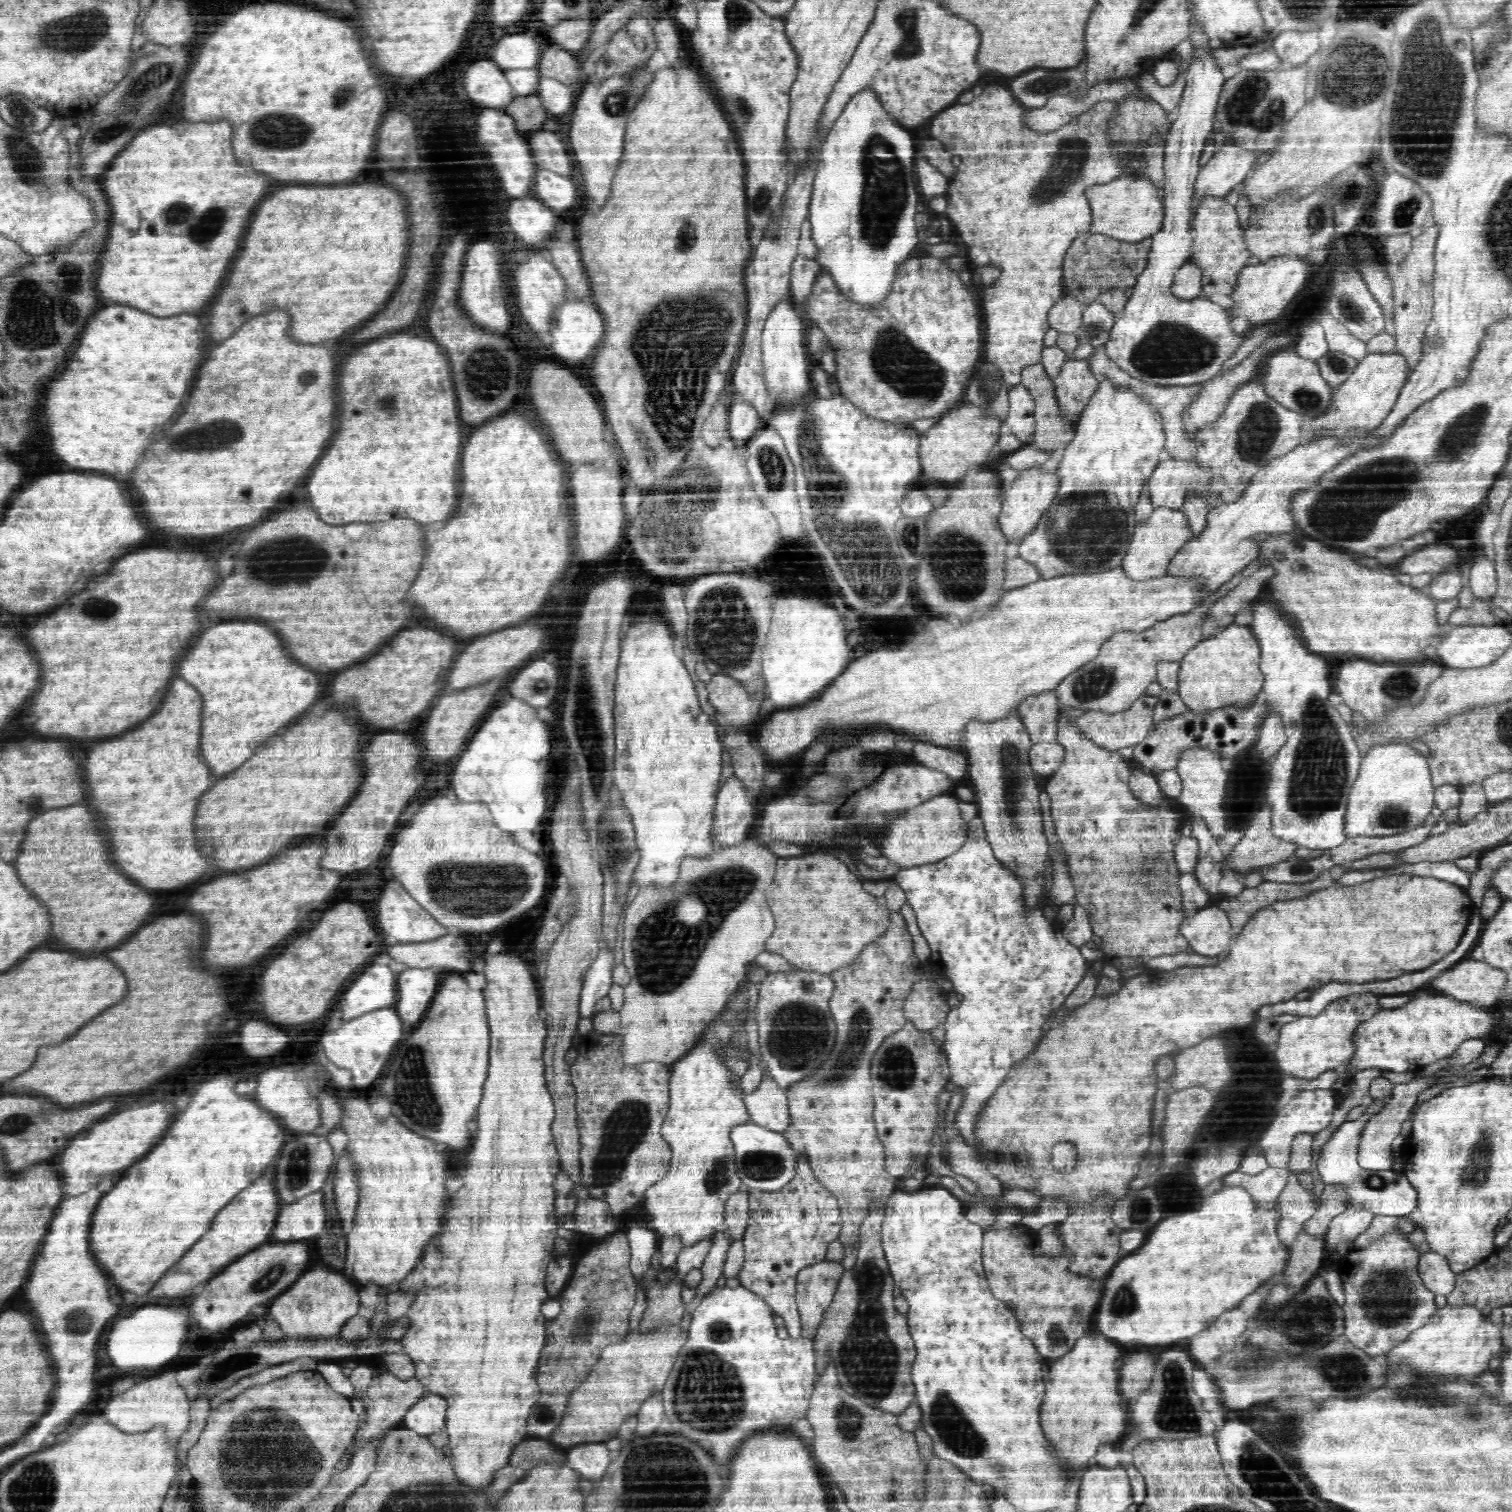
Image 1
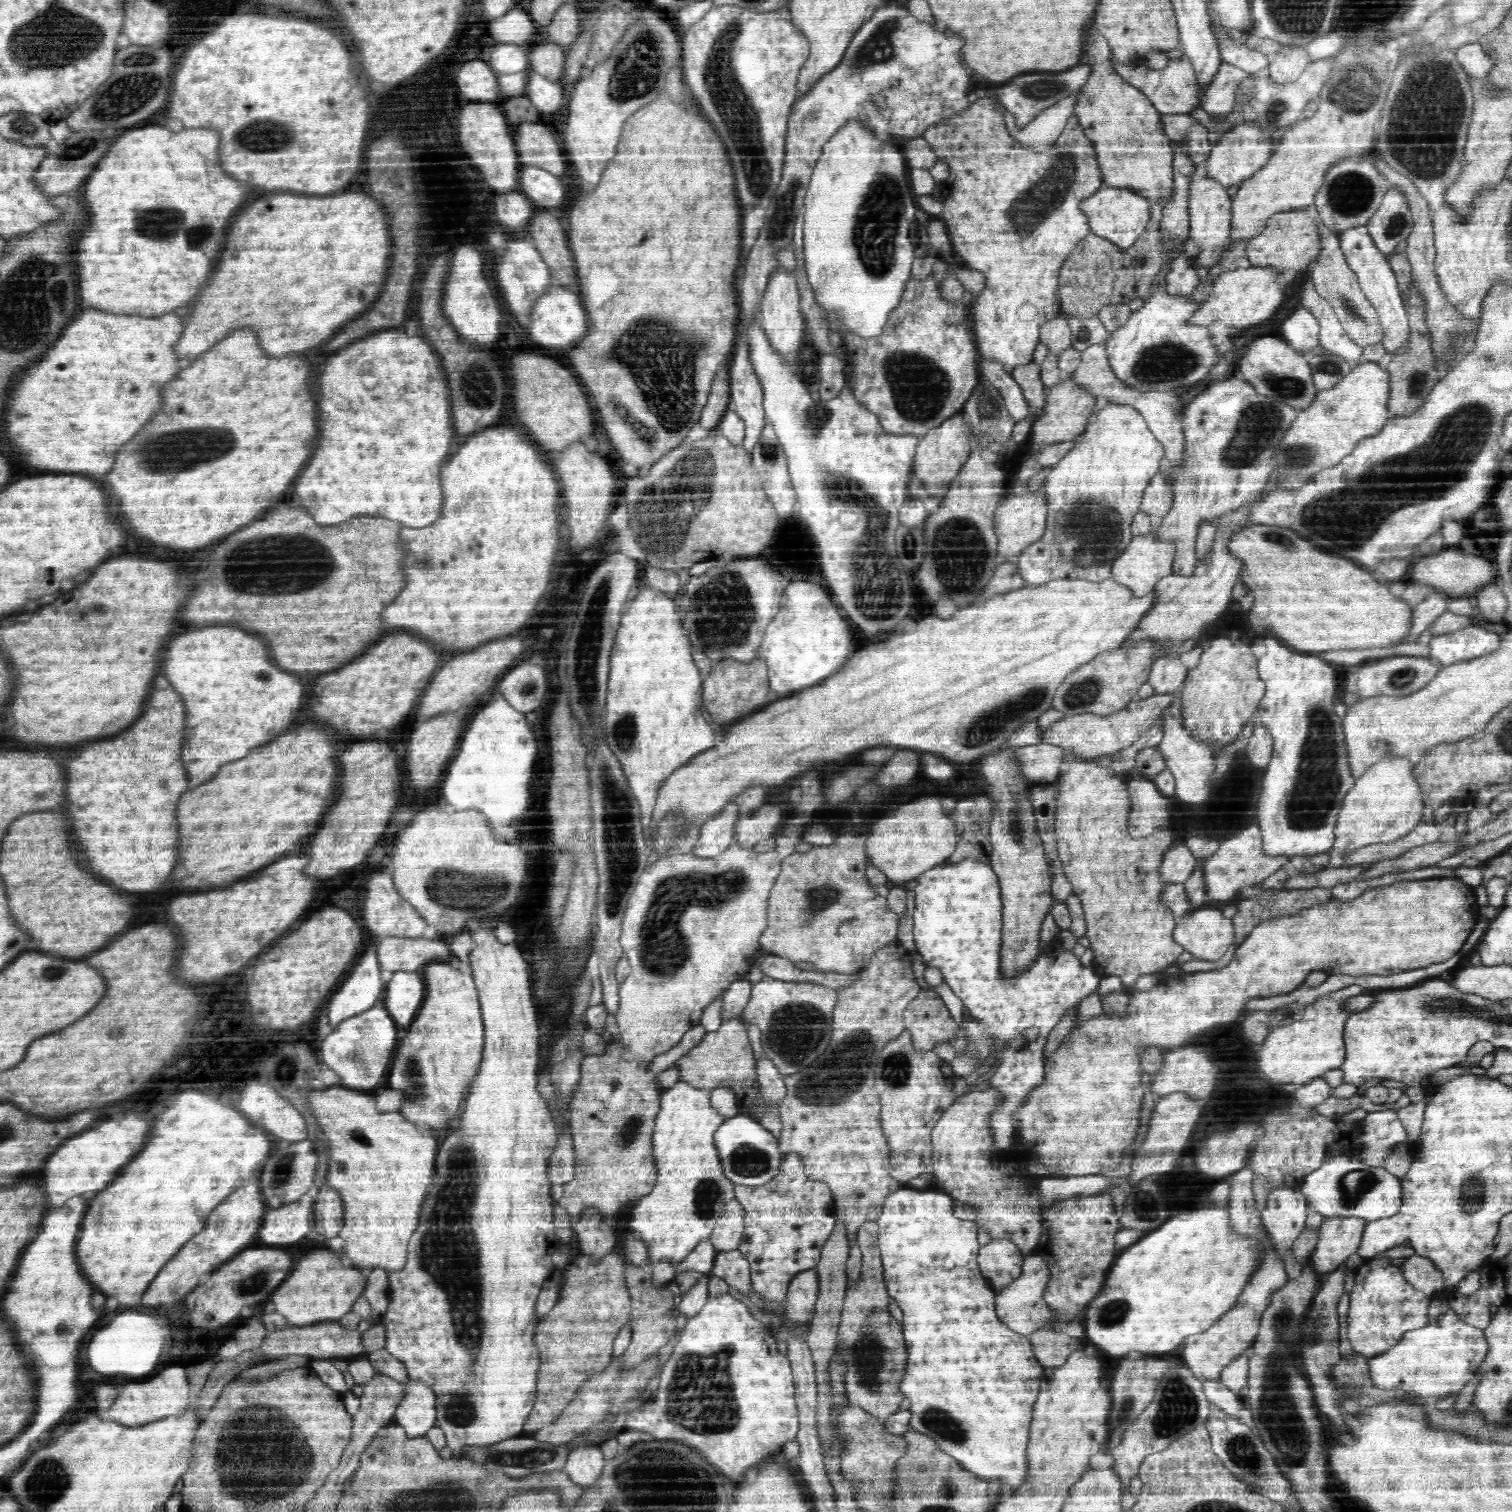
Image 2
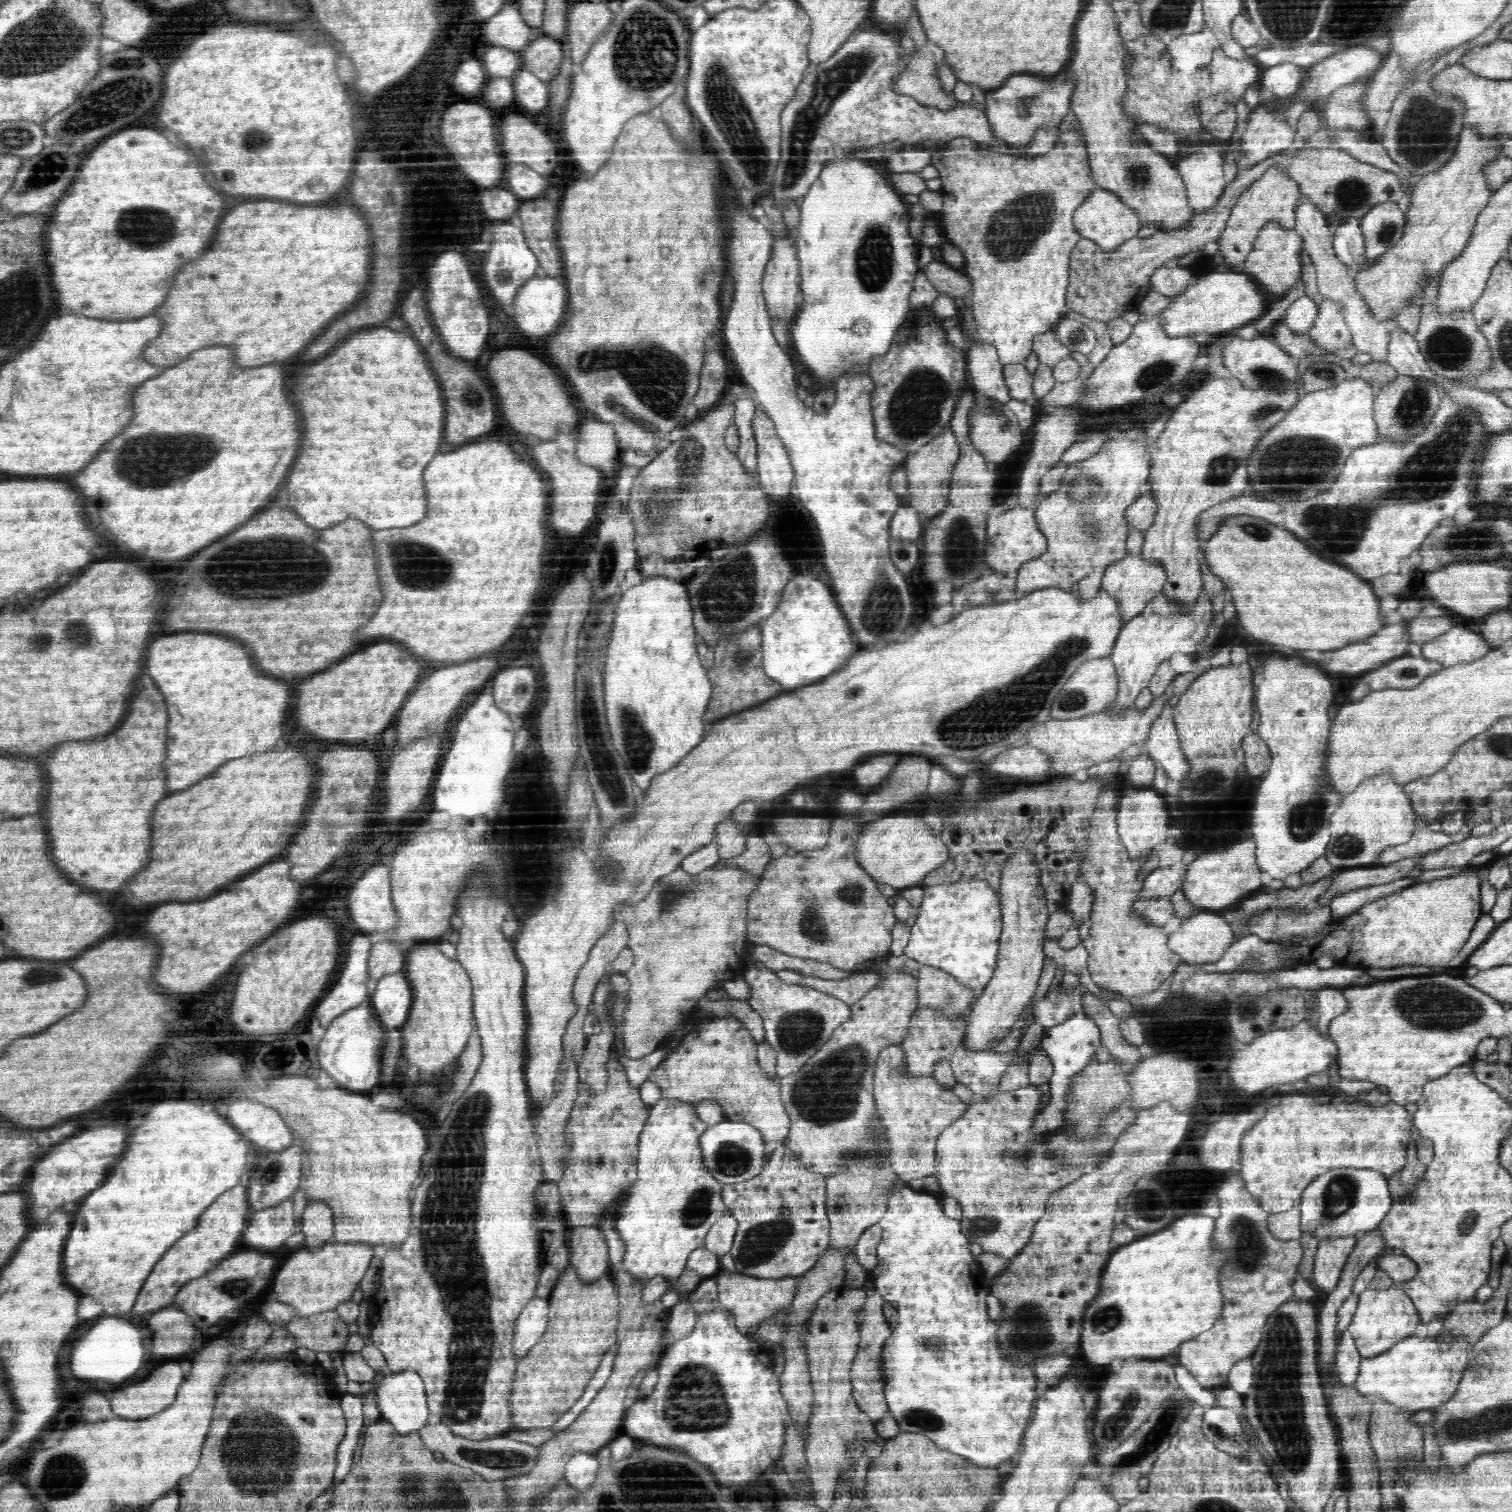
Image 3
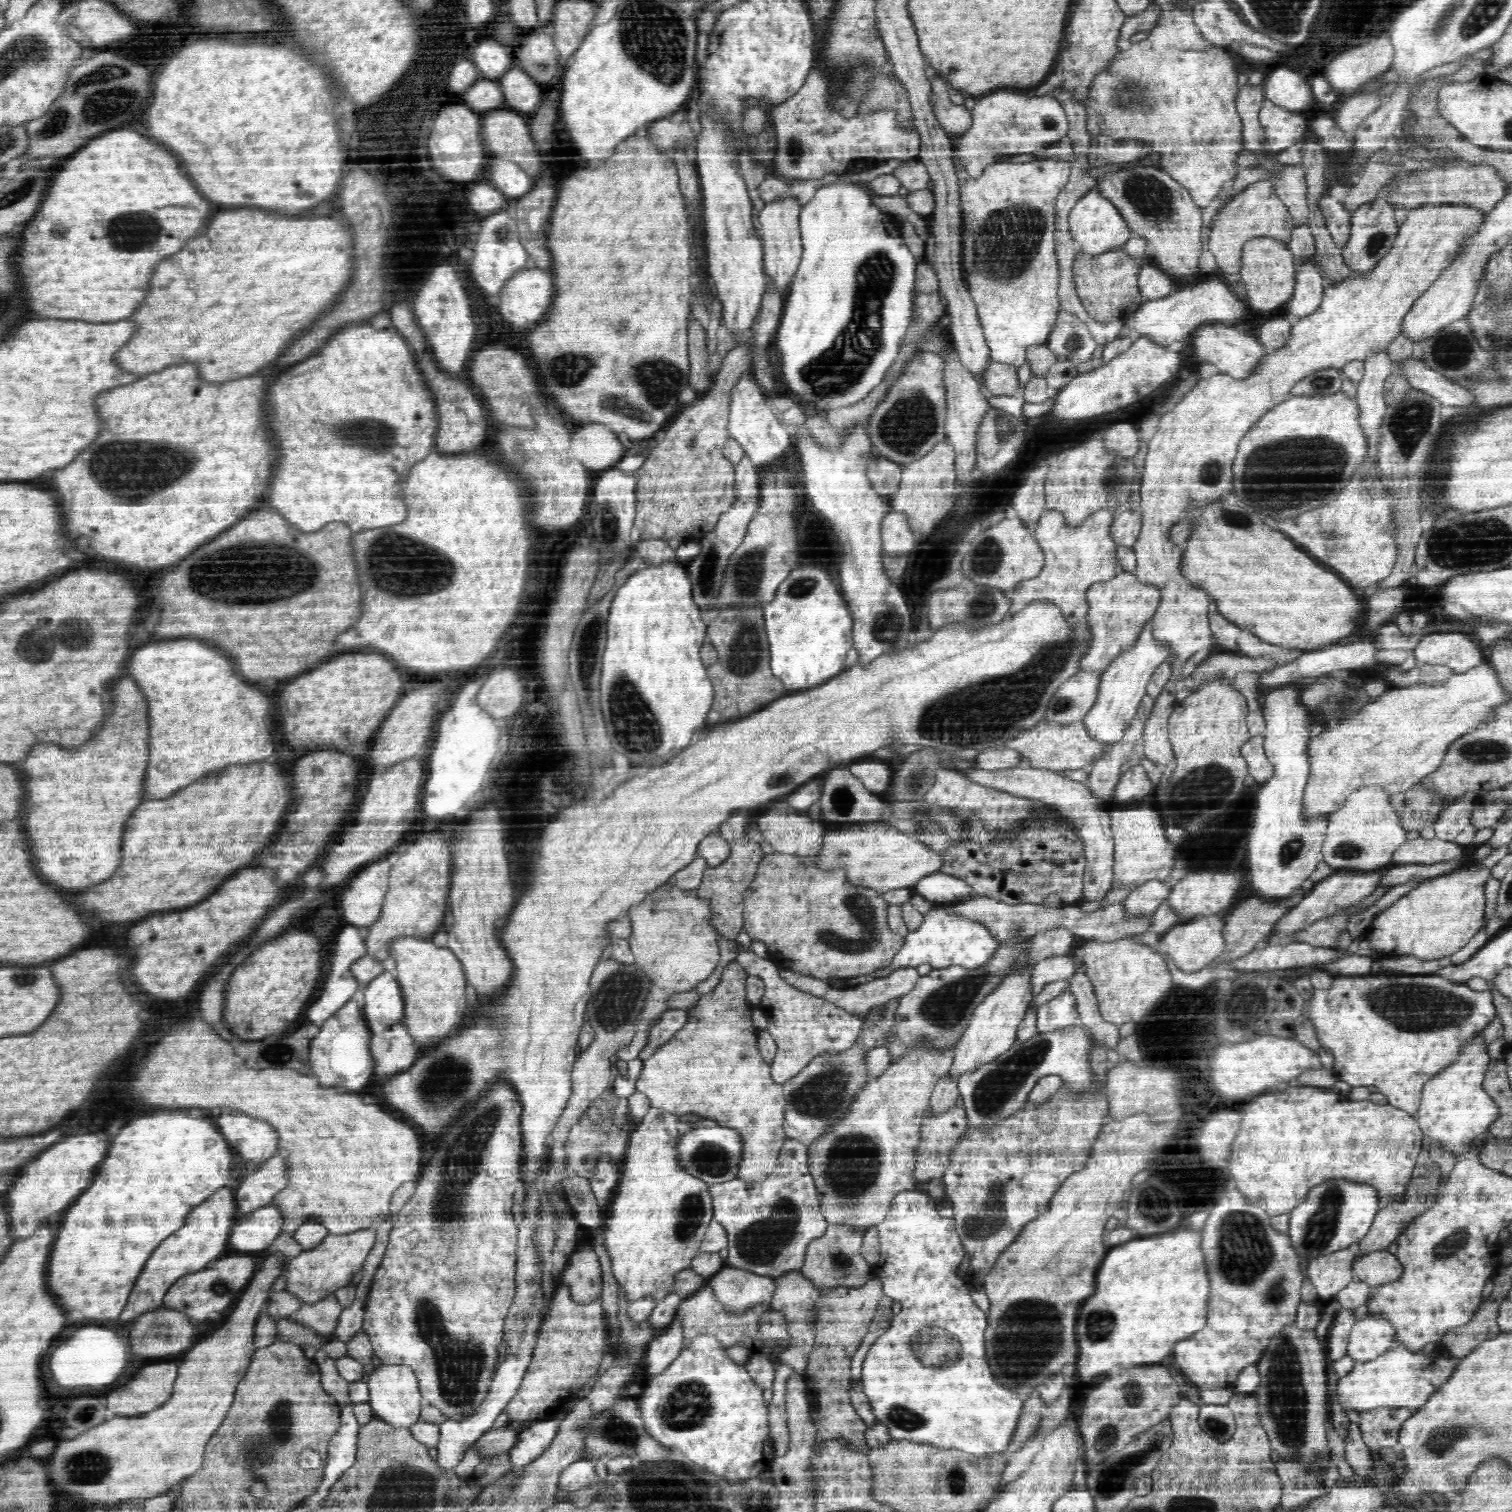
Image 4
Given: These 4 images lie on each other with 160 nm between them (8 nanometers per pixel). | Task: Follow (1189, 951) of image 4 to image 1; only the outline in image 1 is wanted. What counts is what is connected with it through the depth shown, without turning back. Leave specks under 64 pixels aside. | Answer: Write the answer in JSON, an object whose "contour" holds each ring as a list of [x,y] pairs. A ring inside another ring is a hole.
{"contour":[[[1217,906],[1186,916],[1179,930],[1193,950],[1204,956],[1221,957],[1236,936],[1228,913]]]}

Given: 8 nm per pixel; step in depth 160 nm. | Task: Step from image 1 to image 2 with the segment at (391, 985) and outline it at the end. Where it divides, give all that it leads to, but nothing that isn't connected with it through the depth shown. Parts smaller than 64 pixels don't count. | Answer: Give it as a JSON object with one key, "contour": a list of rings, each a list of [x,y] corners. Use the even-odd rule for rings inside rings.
{"contour":[[[370,948],[355,964],[342,988],[332,996],[328,1016],[333,1028],[385,1000],[387,985],[382,982],[380,971],[378,953]]]}

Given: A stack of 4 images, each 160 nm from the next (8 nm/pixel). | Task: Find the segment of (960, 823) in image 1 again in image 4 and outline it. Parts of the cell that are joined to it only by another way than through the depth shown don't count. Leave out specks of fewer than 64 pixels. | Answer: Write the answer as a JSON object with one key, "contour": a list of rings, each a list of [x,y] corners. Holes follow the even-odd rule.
{"contour":[[[886,820],[864,822],[854,830],[828,832],[820,853],[824,858],[821,863],[824,869],[847,865],[852,882],[864,884],[882,894],[900,888],[912,890],[922,878],[936,873],[944,863],[940,851],[924,844],[918,834],[904,834],[888,825]]]}

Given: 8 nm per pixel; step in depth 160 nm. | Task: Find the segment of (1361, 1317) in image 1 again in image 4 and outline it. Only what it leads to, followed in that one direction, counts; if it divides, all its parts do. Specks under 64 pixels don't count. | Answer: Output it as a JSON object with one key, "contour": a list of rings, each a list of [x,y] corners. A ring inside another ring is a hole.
{"contour":[[[1372,1309],[1351,1328],[1347,1355],[1360,1363],[1375,1360],[1394,1348],[1398,1336],[1399,1329],[1391,1317],[1382,1309]]]}

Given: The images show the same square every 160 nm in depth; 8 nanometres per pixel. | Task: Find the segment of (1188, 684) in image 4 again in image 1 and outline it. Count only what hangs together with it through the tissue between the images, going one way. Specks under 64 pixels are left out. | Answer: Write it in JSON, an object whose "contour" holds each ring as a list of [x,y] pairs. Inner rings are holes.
{"contour":[[[1148,694],[1142,695],[1130,708],[1120,712],[1104,712],[1103,710],[1090,710],[1079,718],[1080,728],[1095,740],[1098,744],[1102,744],[1104,748],[1118,750],[1133,747],[1141,740],[1144,740],[1155,725],[1155,706],[1158,699]]]}

